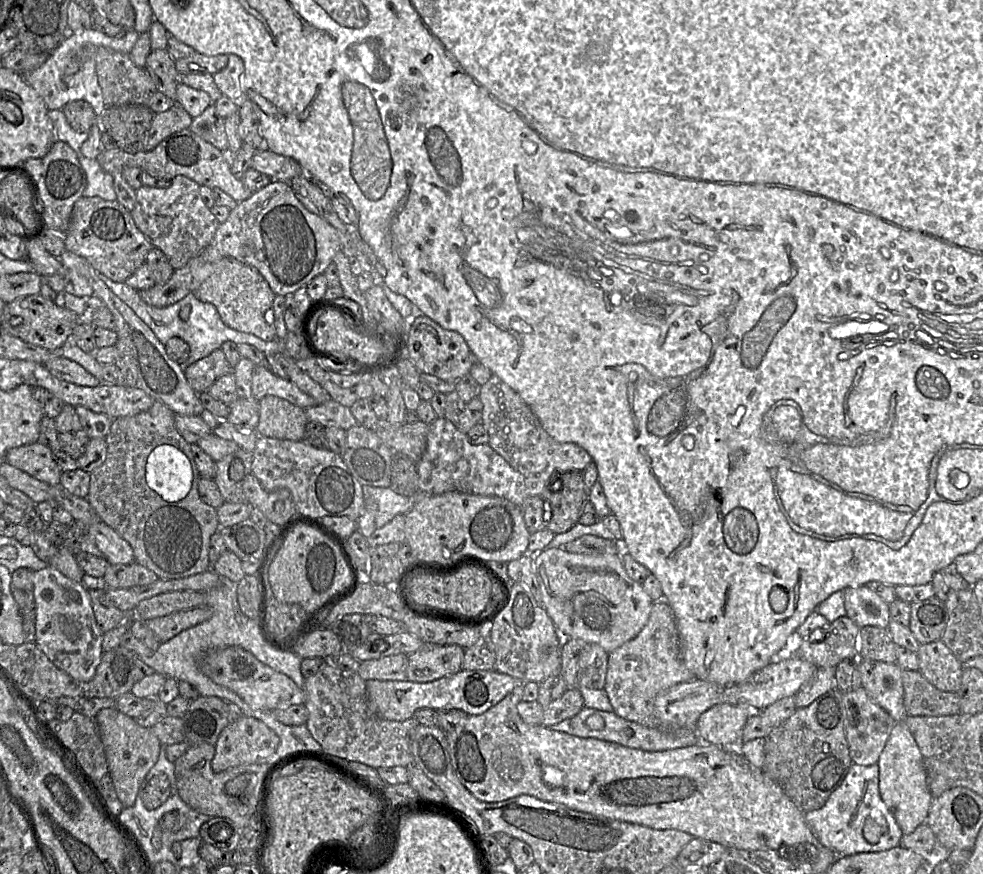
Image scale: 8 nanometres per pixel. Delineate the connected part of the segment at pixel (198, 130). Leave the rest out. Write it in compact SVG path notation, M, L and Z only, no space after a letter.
M213 104L192 120L189 130L220 151L228 151L225 119L217 115Z

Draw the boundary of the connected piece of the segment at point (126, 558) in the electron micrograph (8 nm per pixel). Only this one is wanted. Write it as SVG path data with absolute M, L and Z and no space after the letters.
M102 521L89 525L88 534L94 537L95 543L102 553L102 557L110 565L135 562L131 545Z

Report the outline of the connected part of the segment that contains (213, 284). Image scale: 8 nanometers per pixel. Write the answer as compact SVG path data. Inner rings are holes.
M222 258L216 263L216 270L193 293L202 302L213 304L230 328L253 334L264 341L277 339L271 316L276 295L254 267L233 258Z

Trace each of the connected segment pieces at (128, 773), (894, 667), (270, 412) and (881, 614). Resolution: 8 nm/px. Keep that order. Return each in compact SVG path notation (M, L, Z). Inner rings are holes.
M116 707L101 709L94 717L104 747L108 770L121 803L133 806L149 770L157 762L162 746L150 729L136 723L135 719L119 712Z
M860 661L861 687L895 722L904 722L902 669L896 663Z
M268 395L258 401L259 421L255 429L260 437L301 441L308 419L305 408L285 399Z
M866 585L843 590L846 617L857 626L887 628L891 618L889 604Z

